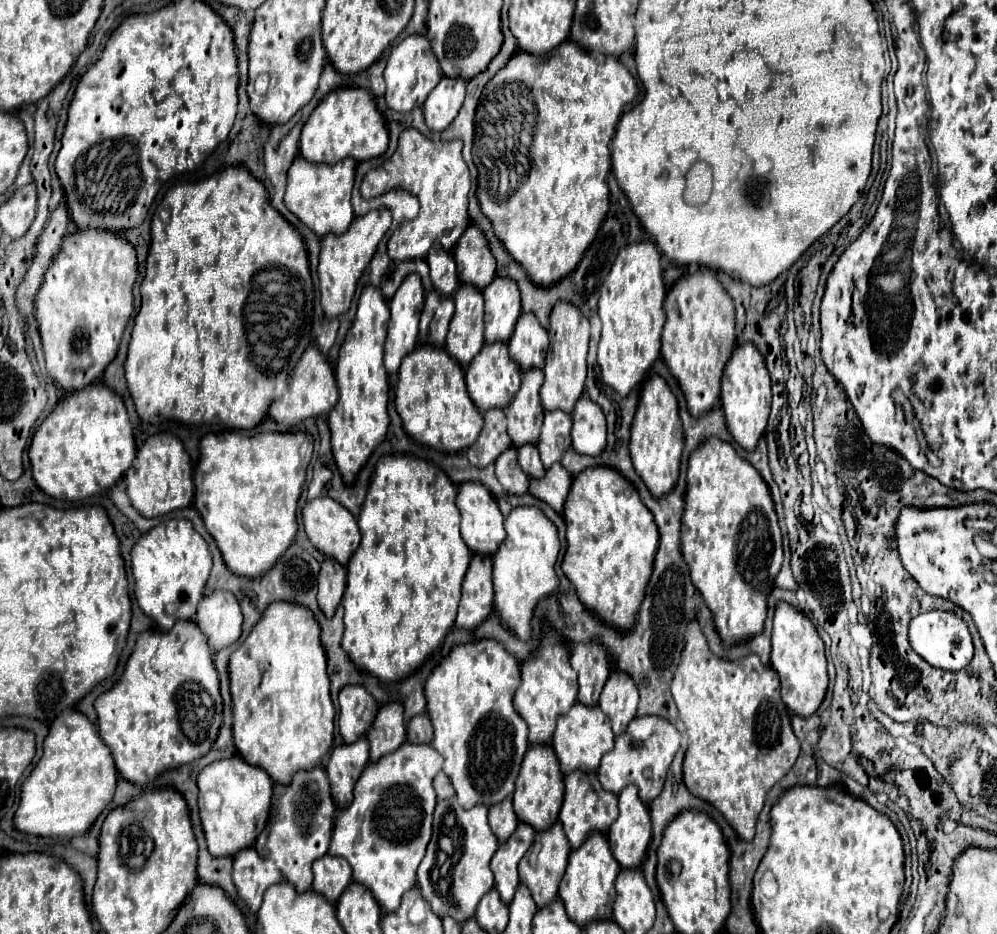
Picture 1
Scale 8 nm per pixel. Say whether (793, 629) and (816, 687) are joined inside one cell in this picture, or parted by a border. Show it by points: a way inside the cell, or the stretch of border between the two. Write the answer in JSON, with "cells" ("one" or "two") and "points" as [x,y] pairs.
{"cells":"one","points":[[796,646],[804,678]]}

